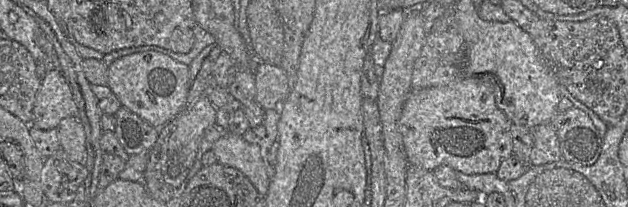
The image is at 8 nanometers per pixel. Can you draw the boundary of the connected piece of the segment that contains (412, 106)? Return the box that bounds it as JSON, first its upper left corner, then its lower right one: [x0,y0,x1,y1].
[400,77,513,175]

